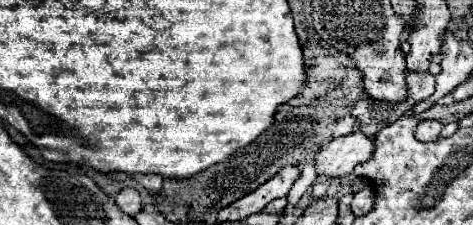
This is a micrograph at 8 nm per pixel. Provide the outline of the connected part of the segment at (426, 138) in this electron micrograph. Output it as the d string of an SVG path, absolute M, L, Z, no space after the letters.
M425 120L425 122L419 122L417 126L417 140L423 140L423 142L431 142L431 140L437 140L441 136L441 124L439 122L431 122L431 120Z

